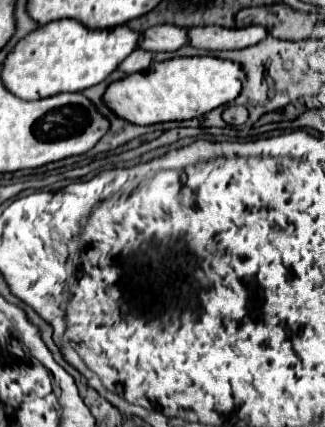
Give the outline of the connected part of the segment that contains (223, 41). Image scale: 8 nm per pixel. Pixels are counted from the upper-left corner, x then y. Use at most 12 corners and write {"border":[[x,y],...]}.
{"border":[[191,27],[187,45],[207,51],[243,49],[267,37],[245,29]]}

